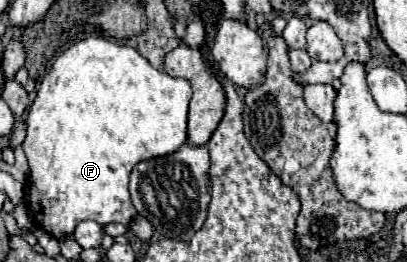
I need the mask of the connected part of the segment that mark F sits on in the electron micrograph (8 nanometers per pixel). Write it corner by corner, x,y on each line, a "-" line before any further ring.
90,36
73,44
69,50
65,50
51,66
51,70
47,72
47,76
41,82
41,88
37,90
37,96
33,100
33,104
27,110
25,116
25,126
27,126
27,136
23,142
23,152
27,156
29,162
29,210
33,214
41,214
41,228
47,230
49,234
53,234
55,238
67,238
73,234
77,222
81,220
95,220
103,226
111,224
111,222
119,222
129,226
131,220
137,216
131,200
129,200
129,190
127,190
127,182
129,182
129,174
131,168
143,160
149,158
157,158
157,156
165,156
175,152
181,144
185,144
187,140
187,106
191,100
191,86
187,80
183,78
173,78
157,68
153,68
135,48
110,40
103,36

